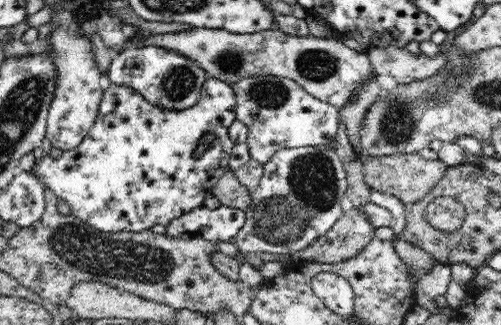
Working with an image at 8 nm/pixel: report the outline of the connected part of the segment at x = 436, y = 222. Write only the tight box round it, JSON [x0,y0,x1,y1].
[424,197,465,232]

